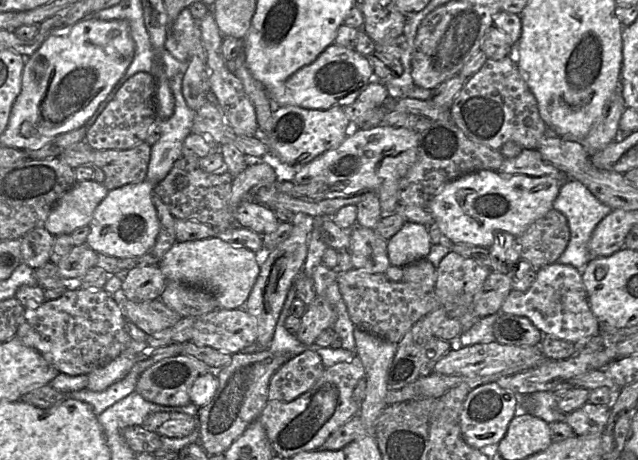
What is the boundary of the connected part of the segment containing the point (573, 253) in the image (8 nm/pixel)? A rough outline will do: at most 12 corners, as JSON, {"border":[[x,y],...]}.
{"border":[[566,180],[553,208],[566,217],[569,242],[556,262],[582,270],[589,241],[612,209],[584,184]]}

